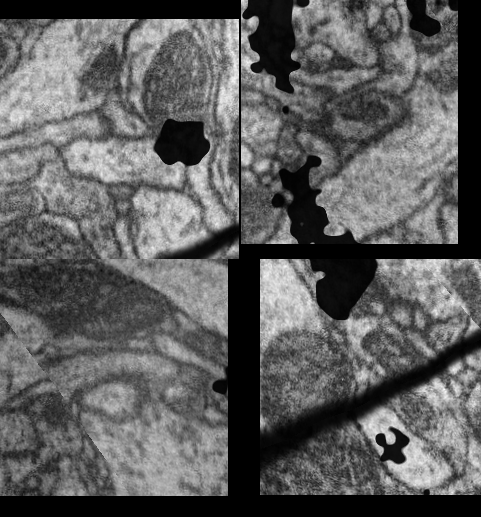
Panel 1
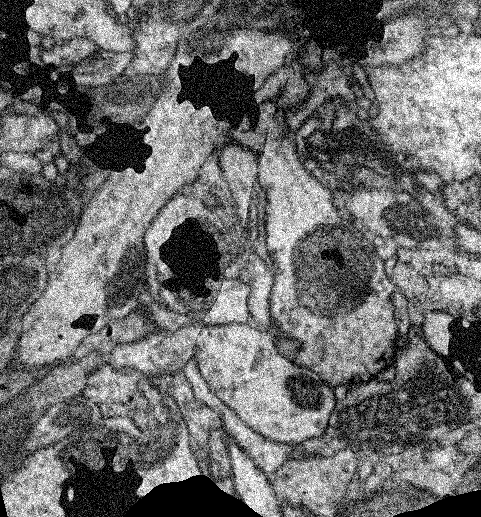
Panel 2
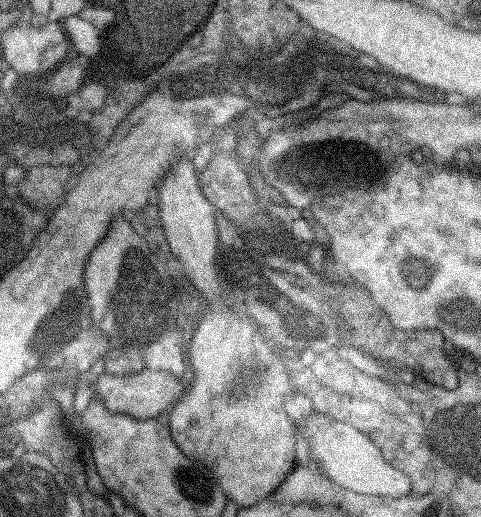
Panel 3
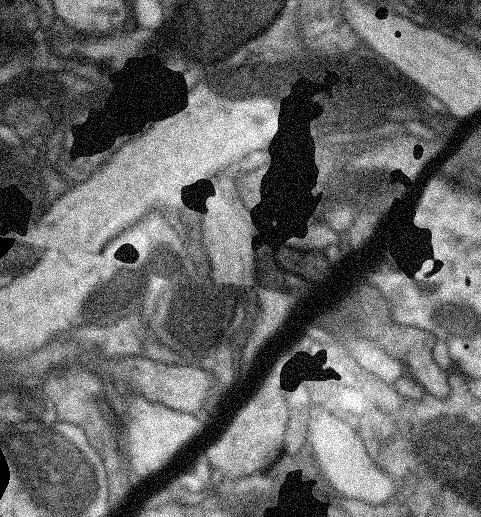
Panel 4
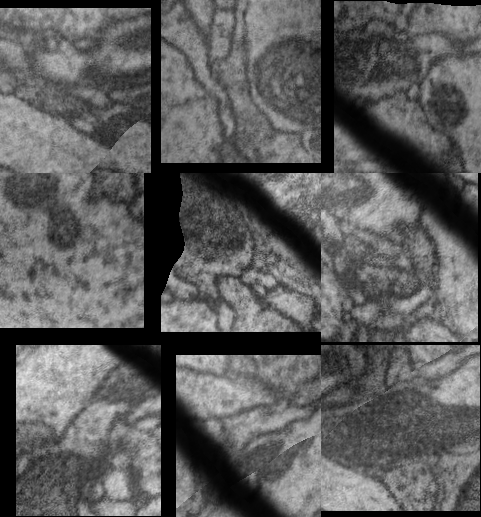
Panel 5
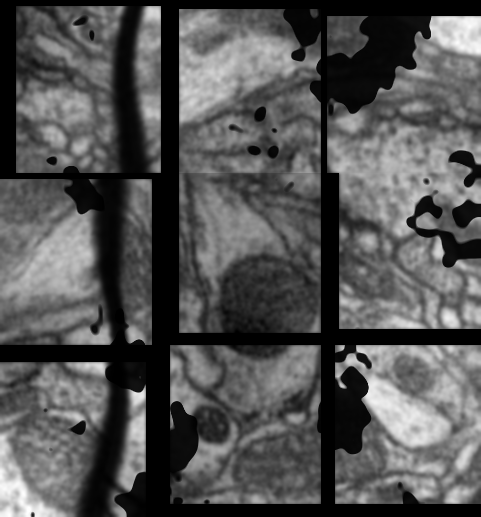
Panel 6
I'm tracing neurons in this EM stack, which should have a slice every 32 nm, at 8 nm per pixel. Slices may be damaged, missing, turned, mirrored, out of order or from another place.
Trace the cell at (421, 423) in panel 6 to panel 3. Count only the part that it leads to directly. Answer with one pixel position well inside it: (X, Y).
(353, 461)

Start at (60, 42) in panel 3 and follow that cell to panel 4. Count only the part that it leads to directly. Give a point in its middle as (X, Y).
(81, 6)

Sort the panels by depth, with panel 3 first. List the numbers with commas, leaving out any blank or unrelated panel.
3, 4, 5, 2, 1, 6

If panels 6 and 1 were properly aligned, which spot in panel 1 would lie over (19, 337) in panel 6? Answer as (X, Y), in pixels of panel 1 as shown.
(20, 145)

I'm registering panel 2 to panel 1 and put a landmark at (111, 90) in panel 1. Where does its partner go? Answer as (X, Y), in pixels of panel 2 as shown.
(141, 291)

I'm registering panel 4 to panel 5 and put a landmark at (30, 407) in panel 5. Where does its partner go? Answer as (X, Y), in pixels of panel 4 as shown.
(227, 115)

